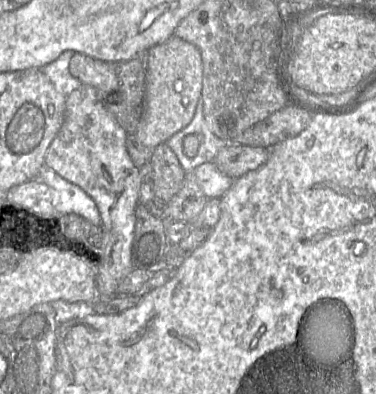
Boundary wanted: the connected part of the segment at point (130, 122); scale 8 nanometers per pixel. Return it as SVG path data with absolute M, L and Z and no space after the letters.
M75 53L69 64L72 76L95 88L97 97L128 135L135 134L144 111L146 62L144 56L129 61L106 62Z

